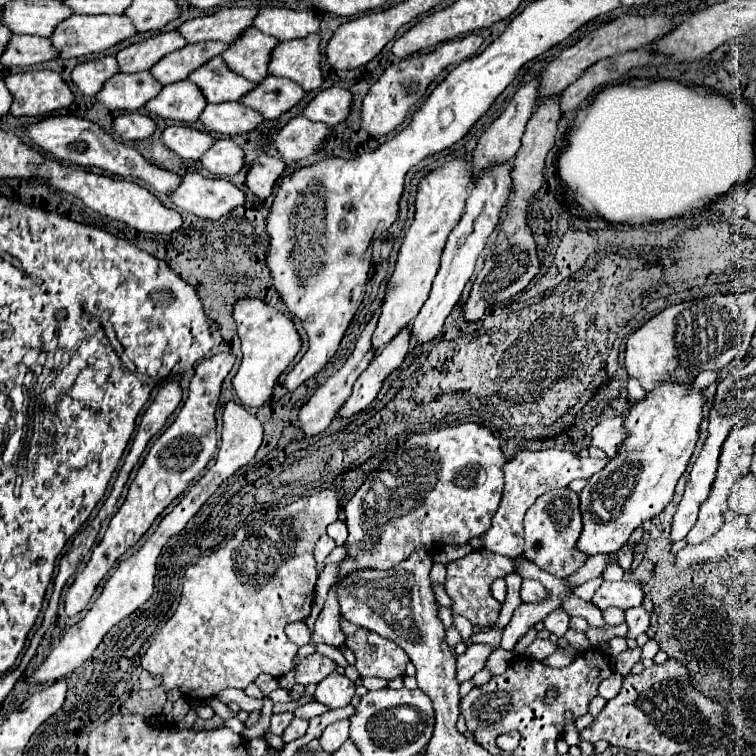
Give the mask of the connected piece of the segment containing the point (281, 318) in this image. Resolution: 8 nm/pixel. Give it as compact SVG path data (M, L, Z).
M238 300L232 308L232 316L242 340L242 364L232 378L232 386L244 408L258 408L272 396L274 382L294 360L302 340L294 328L294 322L286 314L266 306L262 300Z

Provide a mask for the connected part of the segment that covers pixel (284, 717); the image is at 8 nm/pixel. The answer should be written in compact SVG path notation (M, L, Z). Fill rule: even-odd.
M284 712L284 714L272 714L272 724L270 724L270 730L274 732L274 734L278 734L278 736L282 736L282 732L284 732L284 728L286 728L286 724L292 720L292 712Z

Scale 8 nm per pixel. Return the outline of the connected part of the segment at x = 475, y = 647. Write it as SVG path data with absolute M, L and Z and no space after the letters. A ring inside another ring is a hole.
M470 644L468 650L456 656L456 680L462 684L470 680L478 670L484 668L486 658L490 656L492 648L486 644Z

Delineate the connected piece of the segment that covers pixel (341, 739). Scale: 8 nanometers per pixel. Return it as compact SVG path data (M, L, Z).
M340 720L340 722L334 722L330 726L326 726L326 730L322 732L320 736L320 746L326 750L326 752L334 752L338 750L344 742L348 740L348 720Z

